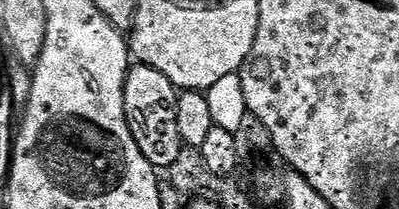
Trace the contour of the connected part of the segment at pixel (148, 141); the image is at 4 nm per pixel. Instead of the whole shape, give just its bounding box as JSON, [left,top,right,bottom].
[123,65,184,169]

